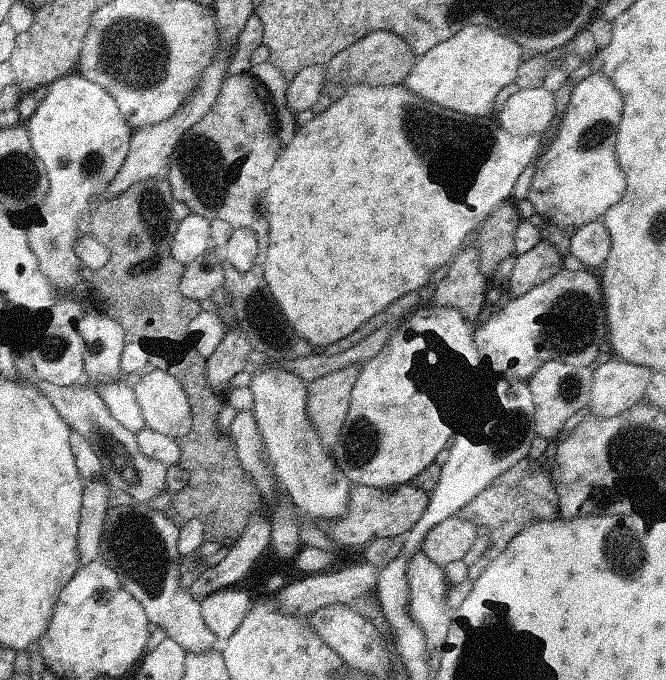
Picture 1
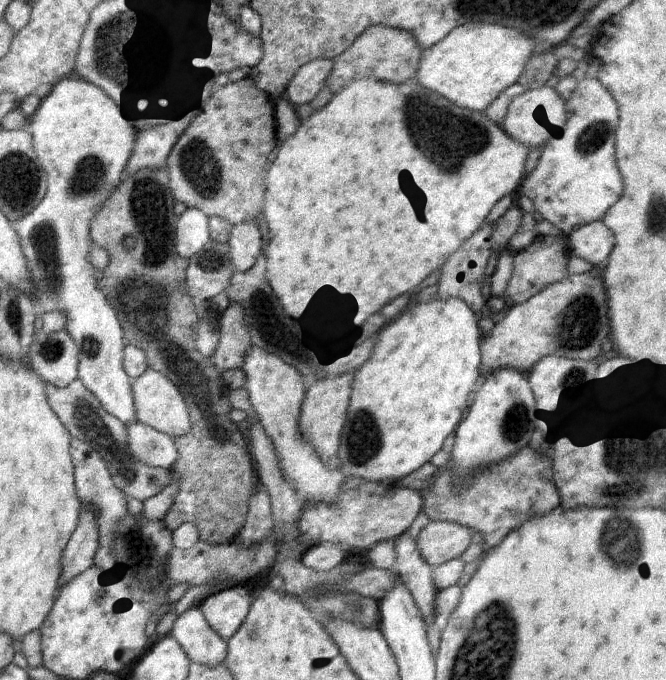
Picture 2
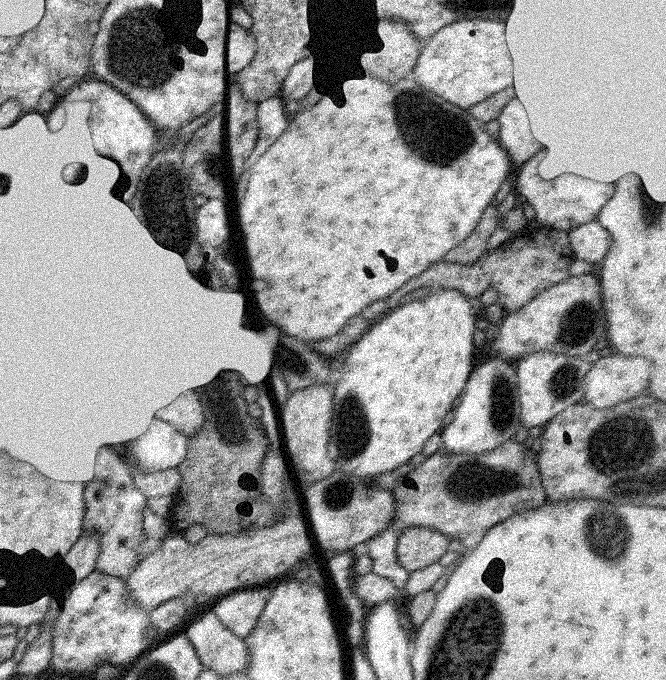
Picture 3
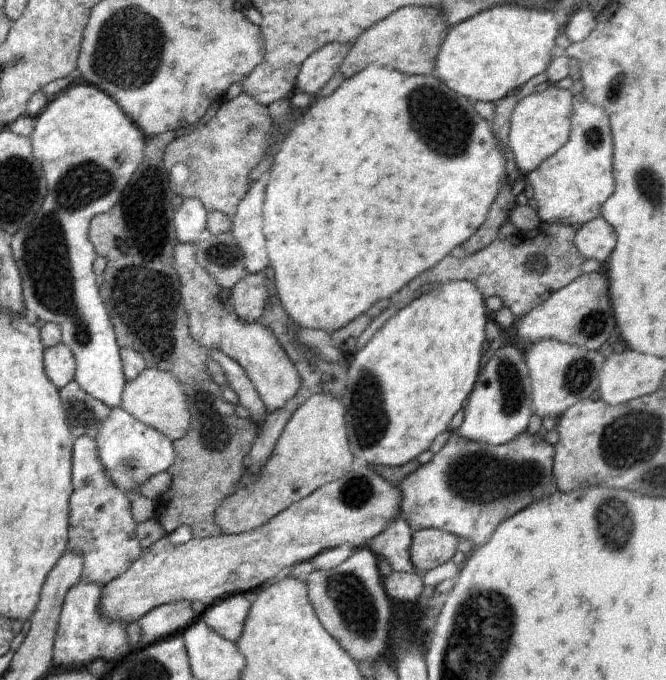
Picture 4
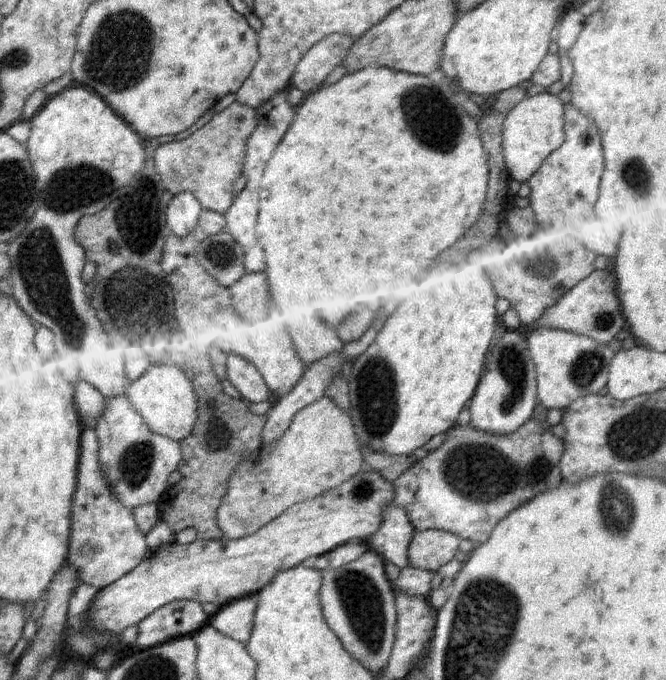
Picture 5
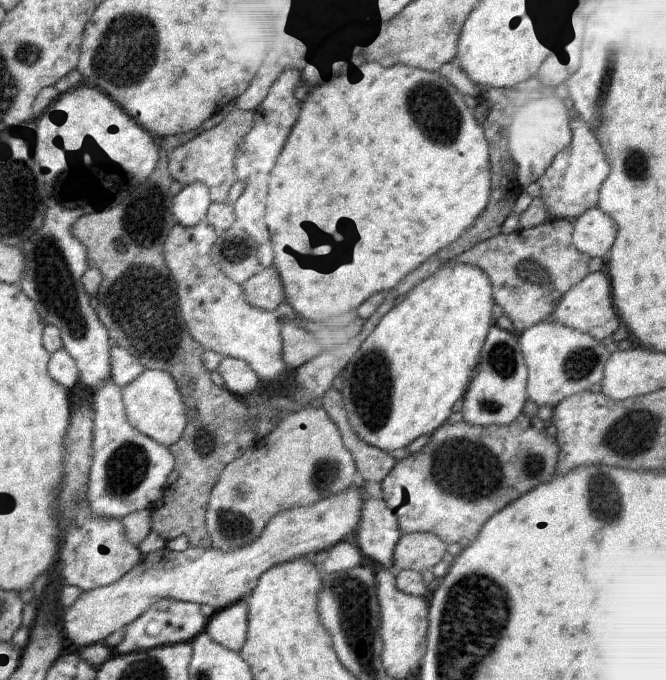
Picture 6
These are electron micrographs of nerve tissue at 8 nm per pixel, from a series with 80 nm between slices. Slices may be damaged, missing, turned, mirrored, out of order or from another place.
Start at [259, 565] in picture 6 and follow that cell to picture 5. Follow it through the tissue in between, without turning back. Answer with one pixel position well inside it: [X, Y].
[205, 571]

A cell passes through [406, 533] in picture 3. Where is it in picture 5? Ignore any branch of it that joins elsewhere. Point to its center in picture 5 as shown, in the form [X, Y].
[430, 550]

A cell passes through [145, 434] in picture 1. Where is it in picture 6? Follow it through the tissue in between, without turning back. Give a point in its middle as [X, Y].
[130, 472]

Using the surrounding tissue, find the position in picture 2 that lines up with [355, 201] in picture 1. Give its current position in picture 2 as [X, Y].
[355, 201]

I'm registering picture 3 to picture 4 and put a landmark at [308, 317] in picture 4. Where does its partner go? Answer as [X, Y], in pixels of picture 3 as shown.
[288, 320]

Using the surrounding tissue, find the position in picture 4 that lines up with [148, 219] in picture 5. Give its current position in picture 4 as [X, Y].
[155, 217]

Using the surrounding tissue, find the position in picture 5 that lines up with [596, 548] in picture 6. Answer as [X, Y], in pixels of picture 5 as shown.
[603, 546]

